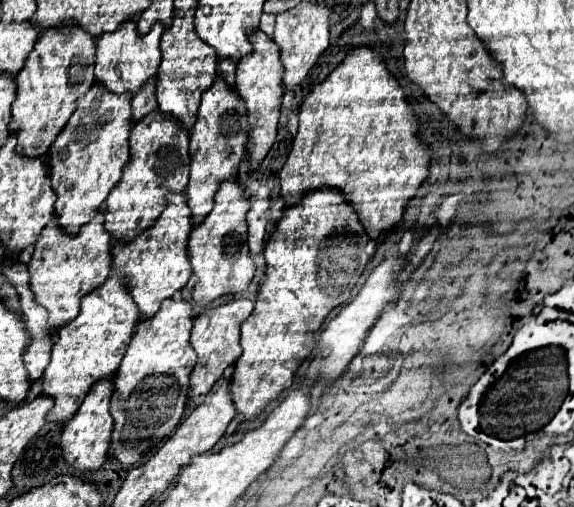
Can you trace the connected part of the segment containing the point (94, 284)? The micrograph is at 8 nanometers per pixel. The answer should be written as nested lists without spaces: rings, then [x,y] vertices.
[[[104,213],[86,223],[76,237],[70,237],[60,231],[54,217],[44,227],[40,239],[34,245],[34,255],[32,261],[28,263],[30,289],[34,293],[36,303],[48,311],[48,333],[54,333],[56,329],[76,319],[80,313],[80,299],[98,289],[100,285],[104,285],[104,281],[110,275],[112,235],[104,229],[102,223]]]

